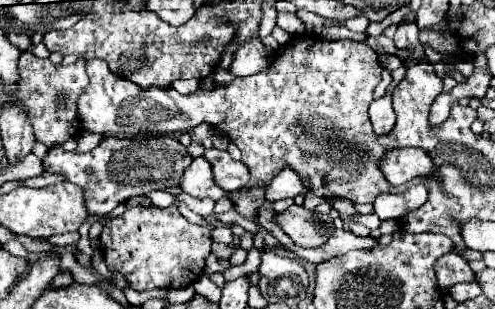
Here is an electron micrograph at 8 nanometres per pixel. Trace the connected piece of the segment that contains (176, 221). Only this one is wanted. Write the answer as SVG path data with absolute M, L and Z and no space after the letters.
M176 206L168 208L132 208L112 218L102 234L100 246L110 270L122 272L134 290L182 288L192 284L190 274L198 278L212 246L212 226L190 224Z

